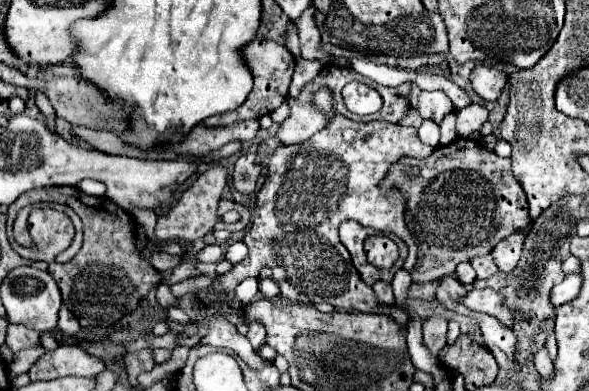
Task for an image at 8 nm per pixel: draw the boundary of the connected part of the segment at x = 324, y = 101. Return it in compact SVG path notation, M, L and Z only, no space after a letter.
M321 89L319 93L315 93L315 97L313 97L313 101L323 109L323 111L327 111L327 113L331 113L333 109L331 109L331 103L333 103L333 97L331 97L331 93L327 91L327 89Z

